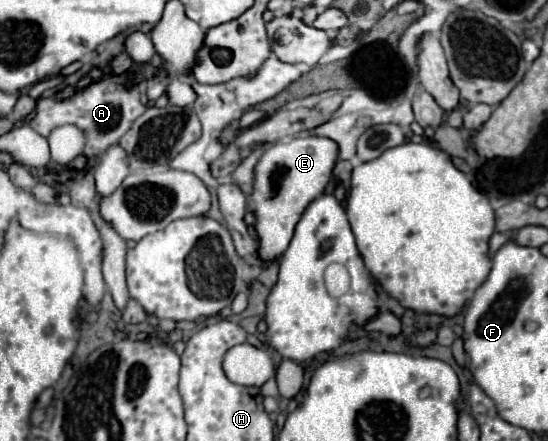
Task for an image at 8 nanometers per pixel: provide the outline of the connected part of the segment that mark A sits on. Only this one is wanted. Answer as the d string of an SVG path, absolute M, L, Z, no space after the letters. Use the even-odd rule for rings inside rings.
M108 77L100 83L94 83L92 87L84 89L84 91L76 93L72 99L58 101L54 97L46 97L46 99L38 101L36 117L30 121L30 127L36 133L40 133L42 137L48 137L54 127L72 123L72 125L80 127L86 135L86 147L84 147L86 157L96 159L96 155L100 155L100 151L104 151L104 147L108 147L108 143L116 143L144 111L146 111L146 105L140 101L138 87L124 89L122 77Z

